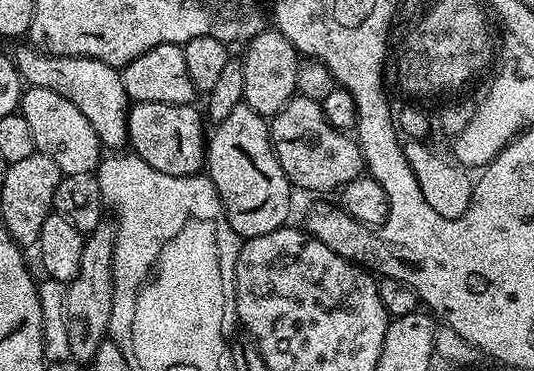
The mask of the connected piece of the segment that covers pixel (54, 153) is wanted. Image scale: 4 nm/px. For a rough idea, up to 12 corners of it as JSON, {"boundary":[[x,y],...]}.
{"boundary":[[23,89],[35,151],[63,176],[104,157],[88,116],[61,89]]}

